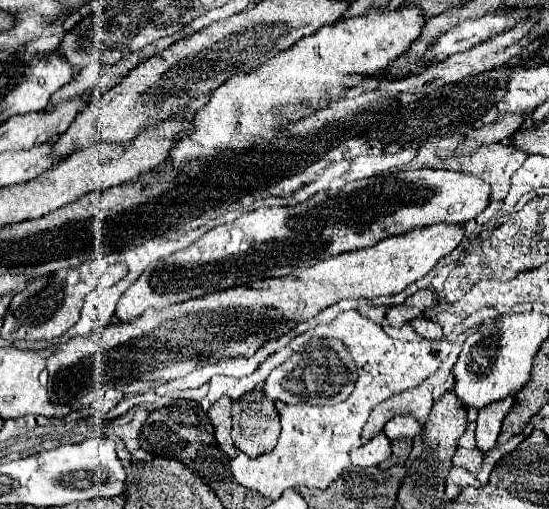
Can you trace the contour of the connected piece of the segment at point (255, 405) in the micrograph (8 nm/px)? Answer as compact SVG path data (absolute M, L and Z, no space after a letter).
M260 386L244 394L232 406L232 440L234 446L256 458L270 452L280 434L280 420L274 402L260 398Z

